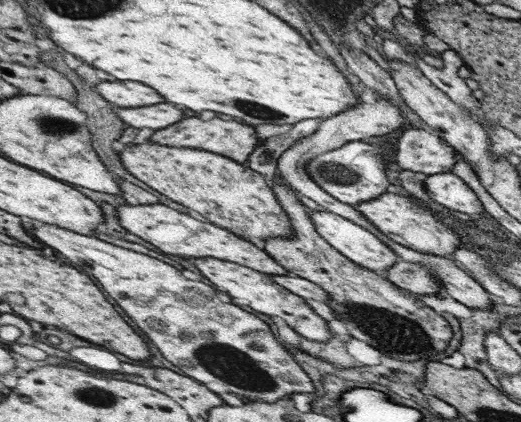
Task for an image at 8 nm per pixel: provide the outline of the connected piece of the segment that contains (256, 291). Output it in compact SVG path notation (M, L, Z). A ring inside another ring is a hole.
M188 258L188 260L203 273L213 285L224 293L229 293L231 299L245 299L249 307L264 313L269 317L281 318L293 331L313 341L327 341L330 338L325 320L307 305L303 297L291 293L278 283L271 281L269 274L255 271L239 263L231 263L215 258Z

